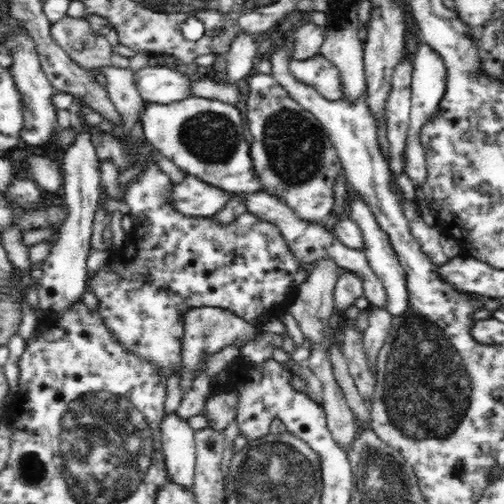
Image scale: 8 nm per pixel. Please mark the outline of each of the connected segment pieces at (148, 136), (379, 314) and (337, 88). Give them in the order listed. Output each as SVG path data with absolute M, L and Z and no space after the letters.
M192 95L167 105L147 103L139 120L146 142L187 174L230 193L263 191L253 176L247 130L238 106Z
M370 306L368 321L369 326L364 333L364 343L366 344L367 355L370 356L370 362L373 367L377 362L377 356L380 348L384 346L388 338L388 330L392 326L393 314L390 314L385 307Z
M318 54L306 60L291 59L290 73L308 85L314 86L320 96L329 101L342 98L343 90L339 70L322 55Z

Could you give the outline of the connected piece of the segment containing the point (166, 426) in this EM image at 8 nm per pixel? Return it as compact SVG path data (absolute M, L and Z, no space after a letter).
M176 413L165 414L160 424L161 454L169 481L185 490L193 490L195 474L194 429Z

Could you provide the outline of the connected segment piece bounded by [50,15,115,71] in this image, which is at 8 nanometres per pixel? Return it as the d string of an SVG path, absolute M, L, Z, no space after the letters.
M65 16L50 25L50 34L80 67L92 71L111 66L115 52L110 42L100 34L91 33L78 18Z

